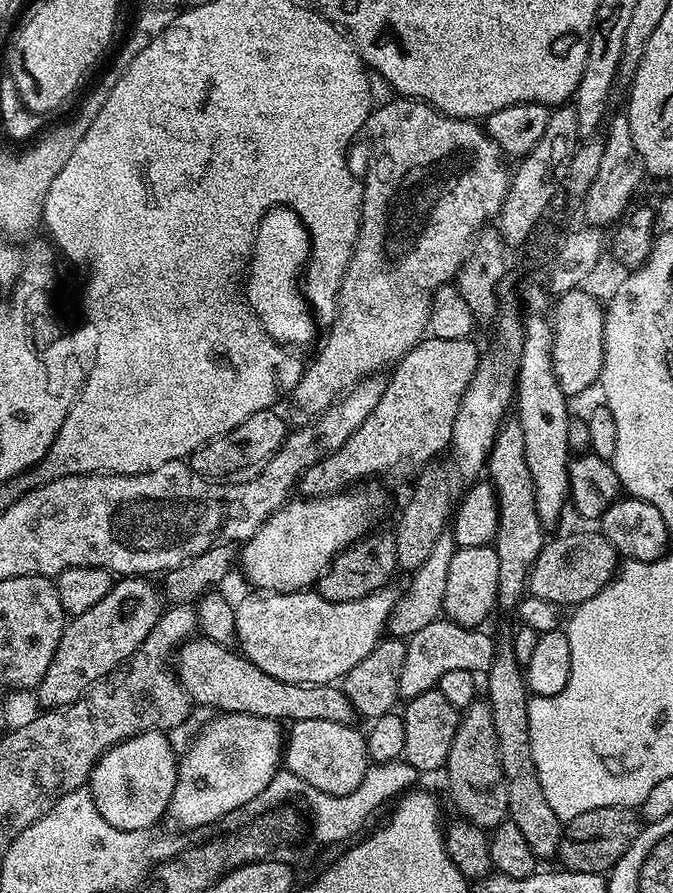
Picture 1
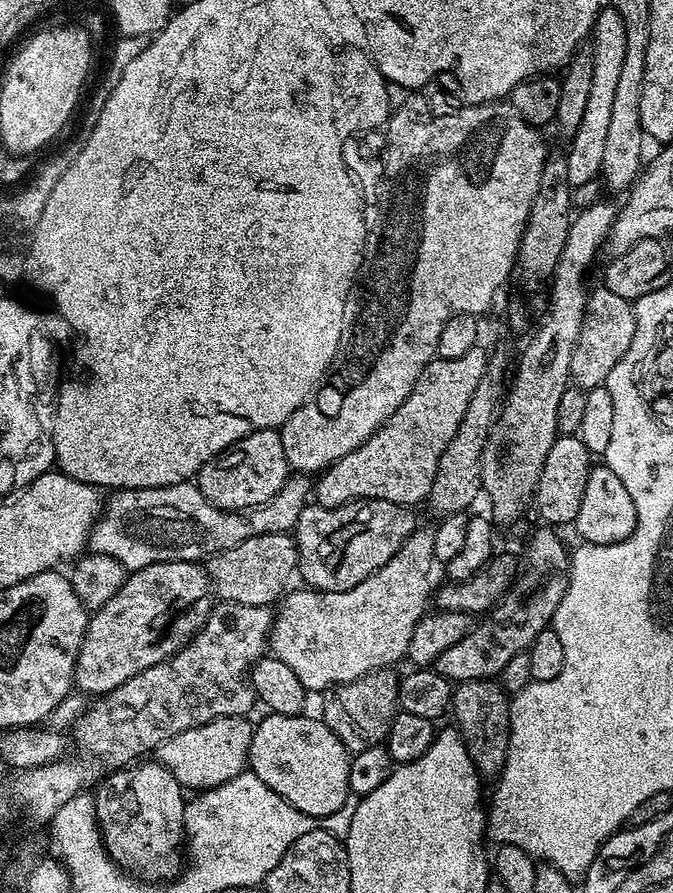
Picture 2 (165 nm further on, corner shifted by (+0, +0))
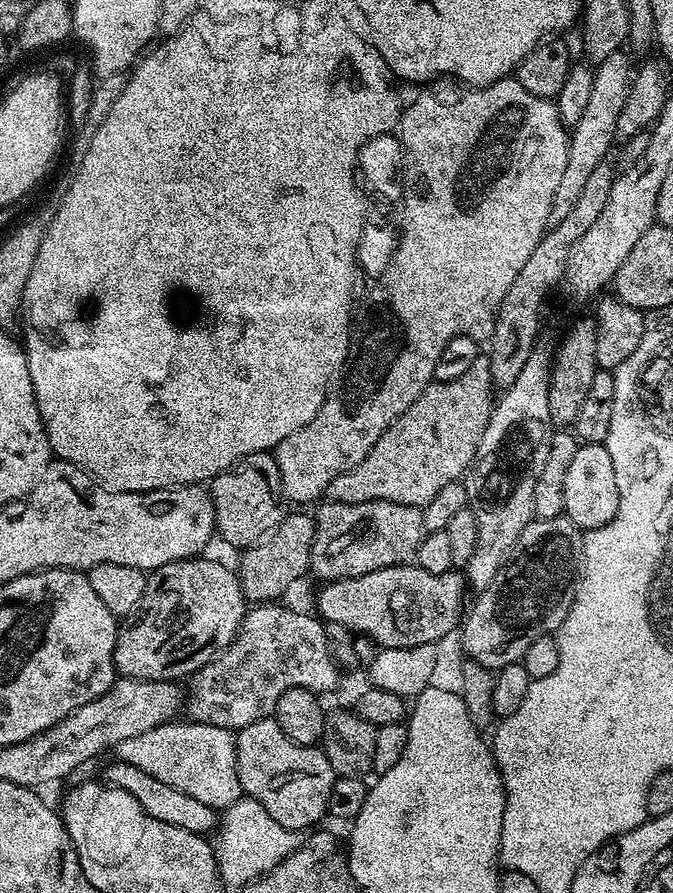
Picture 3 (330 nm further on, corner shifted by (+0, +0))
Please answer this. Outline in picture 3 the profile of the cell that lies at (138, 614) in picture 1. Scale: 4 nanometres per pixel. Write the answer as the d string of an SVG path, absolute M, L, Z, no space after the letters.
M193 558L175 560L155 569L148 576L146 590L132 615L123 621L116 633L114 666L121 677L130 680L169 680L180 682L206 666L235 640L244 621L246 599L239 575L216 560Z

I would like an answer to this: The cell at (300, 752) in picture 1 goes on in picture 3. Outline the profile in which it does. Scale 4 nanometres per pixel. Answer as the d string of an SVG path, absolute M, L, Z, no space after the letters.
M274 718L255 720L235 733L236 740L236 766L245 797L257 800L266 806L266 814L274 818L282 826L293 830L311 829L320 819L325 819L328 803L330 802L330 786L334 786L337 774L330 766L326 754L319 747L308 747L291 741L279 729Z

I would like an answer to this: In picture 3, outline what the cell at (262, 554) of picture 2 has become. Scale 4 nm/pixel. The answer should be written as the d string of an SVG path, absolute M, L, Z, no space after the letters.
M308 513L285 515L276 531L266 536L263 541L245 549L242 553L238 575L243 586L245 599L252 604L274 602L304 574L309 573L309 554L313 546L315 519Z

